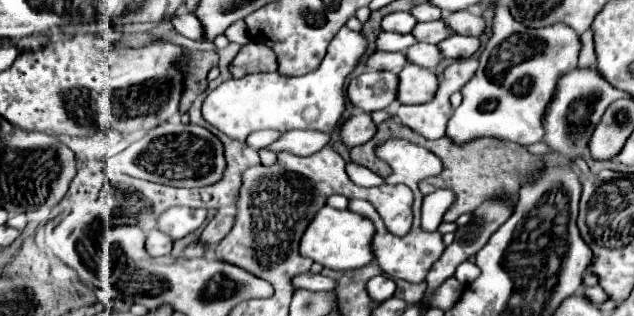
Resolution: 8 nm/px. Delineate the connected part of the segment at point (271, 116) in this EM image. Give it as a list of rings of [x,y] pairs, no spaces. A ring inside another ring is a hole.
[[[342,26],[332,38],[328,52],[316,72],[298,78],[280,76],[278,72],[258,72],[238,80],[230,78],[206,96],[202,104],[202,116],[206,122],[234,140],[246,140],[246,136],[254,130],[332,132],[344,112],[344,78],[354,70],[356,62],[364,54],[364,48],[366,38],[360,32]]]

